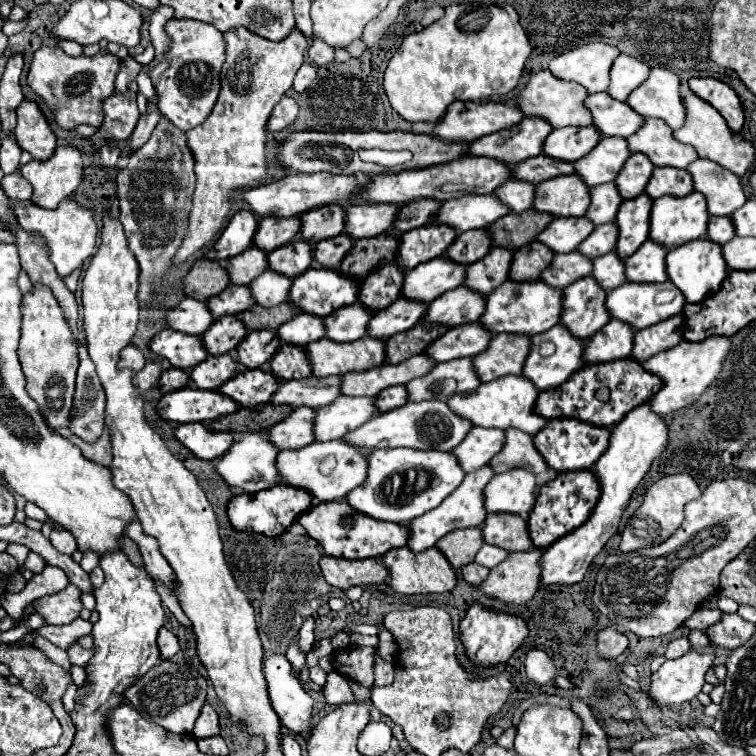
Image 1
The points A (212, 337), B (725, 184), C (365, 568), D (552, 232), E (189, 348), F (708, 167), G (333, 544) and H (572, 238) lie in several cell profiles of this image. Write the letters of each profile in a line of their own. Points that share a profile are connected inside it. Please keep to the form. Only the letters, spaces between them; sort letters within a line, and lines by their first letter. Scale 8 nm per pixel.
A
B F
C
D H
E
G

